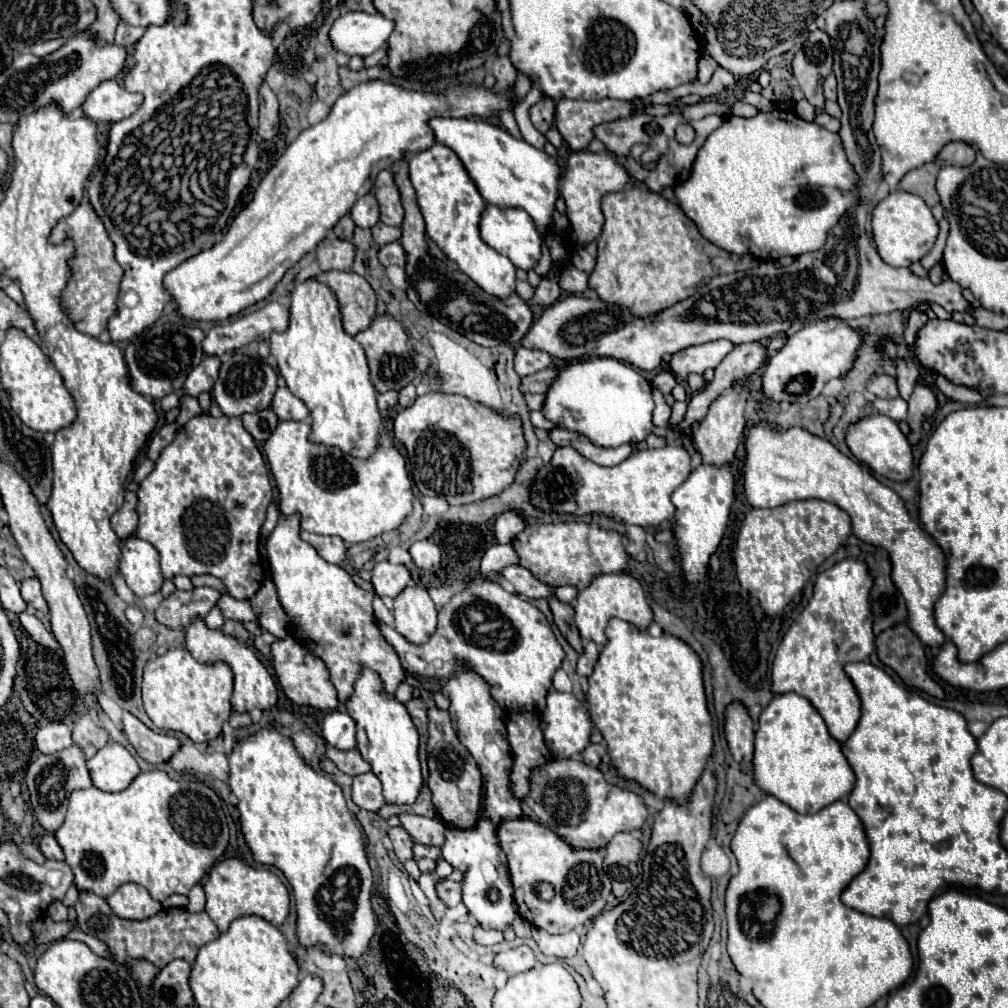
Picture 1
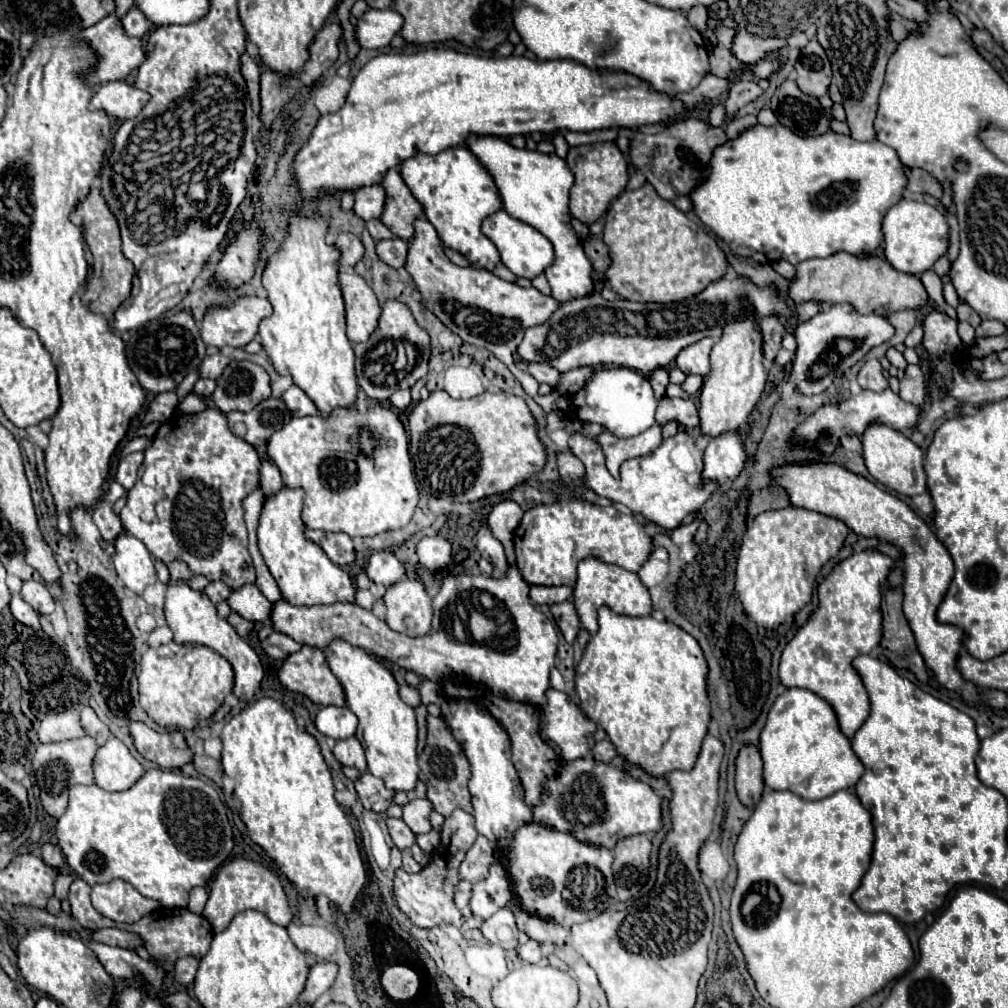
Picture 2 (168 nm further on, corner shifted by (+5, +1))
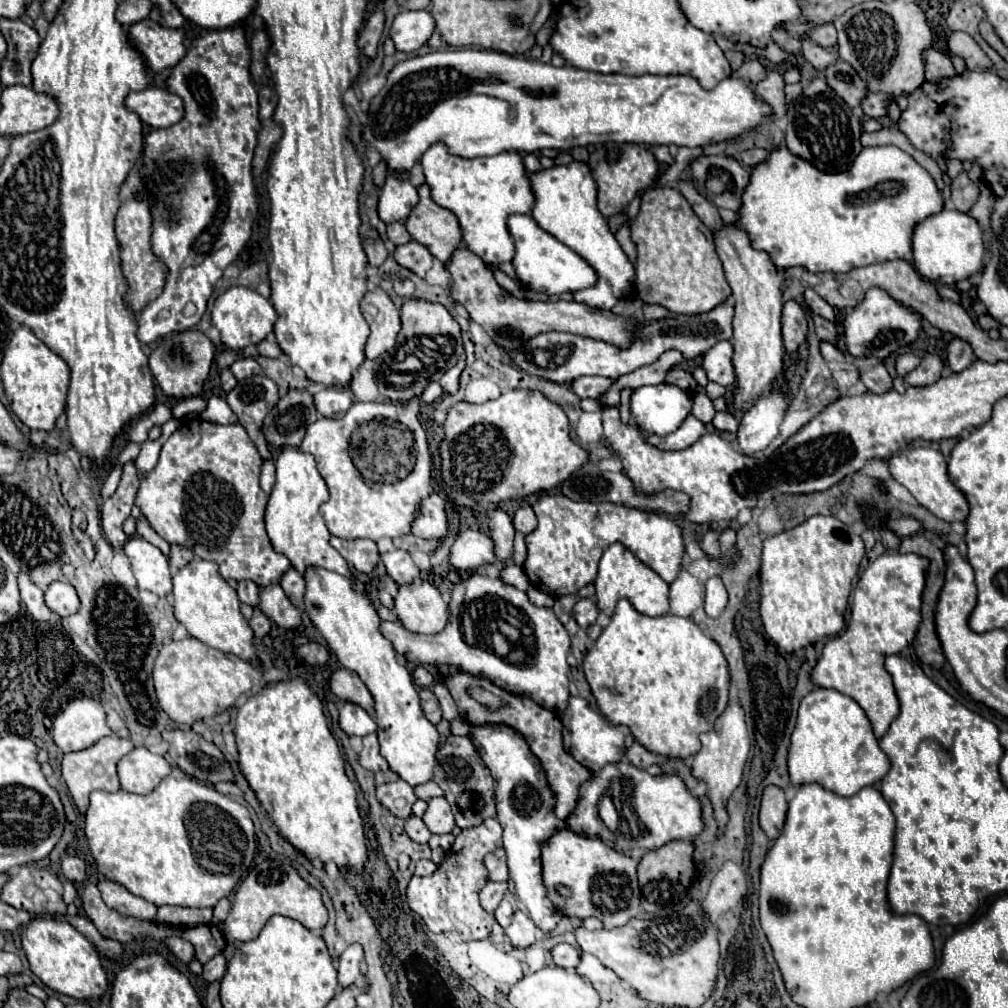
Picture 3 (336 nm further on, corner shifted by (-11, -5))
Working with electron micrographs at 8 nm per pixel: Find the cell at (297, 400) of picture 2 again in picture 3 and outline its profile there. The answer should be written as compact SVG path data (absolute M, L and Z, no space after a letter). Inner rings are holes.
M324 387L318 393L314 393L314 405L318 413L332 419L342 417L354 401L356 399L348 387Z

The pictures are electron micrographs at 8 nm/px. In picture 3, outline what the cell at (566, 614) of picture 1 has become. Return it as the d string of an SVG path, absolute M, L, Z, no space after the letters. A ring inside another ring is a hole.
M578 599L572 609L572 617L576 619L576 623L582 629L588 629L592 623L596 623L596 617L598 617L596 601L594 599Z

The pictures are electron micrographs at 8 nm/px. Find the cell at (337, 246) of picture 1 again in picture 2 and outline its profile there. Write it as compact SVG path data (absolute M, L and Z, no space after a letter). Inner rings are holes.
M340 233L334 239L334 247L342 253L340 259L338 259L338 267L356 265L362 259L362 255L364 255L360 239L356 235L352 235L352 233Z

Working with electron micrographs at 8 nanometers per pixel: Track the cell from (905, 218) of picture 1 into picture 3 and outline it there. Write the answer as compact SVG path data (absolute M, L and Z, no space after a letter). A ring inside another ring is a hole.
M944 209L938 215L926 217L922 223L918 223L914 231L914 265L922 277L926 277L932 283L944 283L944 285L956 285L960 279L970 279L974 273L982 273L984 259L984 231L978 225L978 221L962 211L956 209Z

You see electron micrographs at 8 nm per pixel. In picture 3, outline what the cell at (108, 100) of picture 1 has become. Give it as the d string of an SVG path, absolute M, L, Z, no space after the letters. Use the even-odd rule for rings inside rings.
M148 87L144 91L130 93L126 97L126 107L136 111L152 129L170 127L184 117L182 99L164 87Z

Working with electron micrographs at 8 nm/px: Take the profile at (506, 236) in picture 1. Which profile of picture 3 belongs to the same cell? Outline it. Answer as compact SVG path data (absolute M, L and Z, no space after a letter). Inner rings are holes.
M512 215L508 219L508 229L516 245L516 255L512 259L512 265L516 269L518 279L540 293L548 295L560 295L560 293L576 293L586 287L592 287L598 281L596 271L588 265L586 259L582 259L576 251L560 243L556 237L546 233L532 215Z

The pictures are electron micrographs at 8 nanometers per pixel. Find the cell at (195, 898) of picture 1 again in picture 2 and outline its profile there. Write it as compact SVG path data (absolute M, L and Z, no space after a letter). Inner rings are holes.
M194 887L190 891L190 899L188 899L188 909L192 913L202 913L204 905L206 905L206 899L208 899L208 893L204 887Z

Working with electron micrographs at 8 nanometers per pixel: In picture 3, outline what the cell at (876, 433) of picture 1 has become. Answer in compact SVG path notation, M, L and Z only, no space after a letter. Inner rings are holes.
M918 447L918 449L906 451L906 453L894 455L888 463L890 463L890 475L900 485L904 485L914 495L914 499L920 505L924 505L930 513L934 513L936 517L940 517L948 523L966 521L970 505L968 505L964 493L948 479L948 461L940 451L934 451L930 447Z

